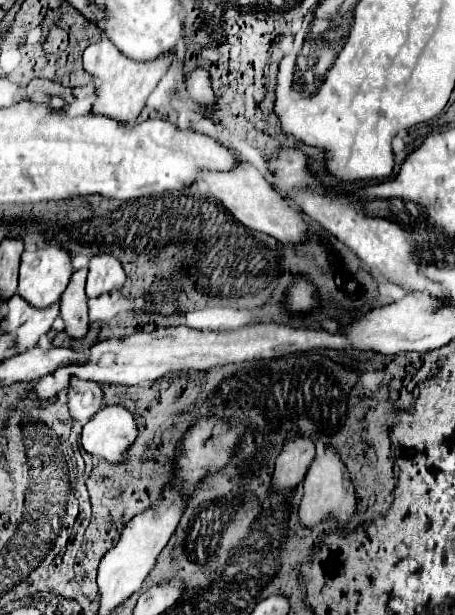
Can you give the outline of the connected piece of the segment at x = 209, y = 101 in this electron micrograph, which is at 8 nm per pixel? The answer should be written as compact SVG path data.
M195 69L191 73L191 77L185 79L181 93L185 93L191 101L205 105L205 107L213 105L213 101L215 101L211 81L209 81L209 73L205 69Z

